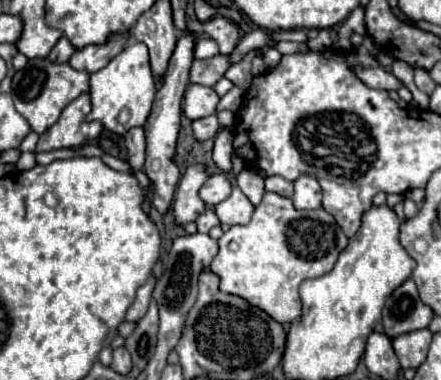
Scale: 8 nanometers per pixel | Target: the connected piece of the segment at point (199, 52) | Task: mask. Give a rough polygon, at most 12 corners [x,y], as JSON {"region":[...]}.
{"region":[[211,38],[195,44],[195,58],[211,58],[219,54]]}

